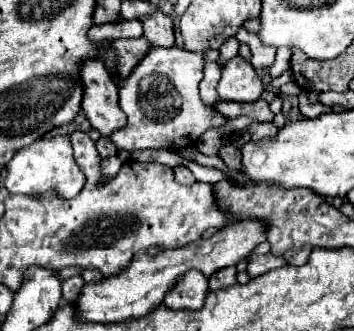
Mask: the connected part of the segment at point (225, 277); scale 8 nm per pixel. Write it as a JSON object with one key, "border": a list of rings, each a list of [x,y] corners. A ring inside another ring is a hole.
{"border":[[[236,266],[222,268],[222,272],[216,272],[216,276],[210,278],[210,292],[222,290],[222,288],[230,288],[230,286],[234,286],[236,282],[238,282],[238,280],[236,280]]]}

